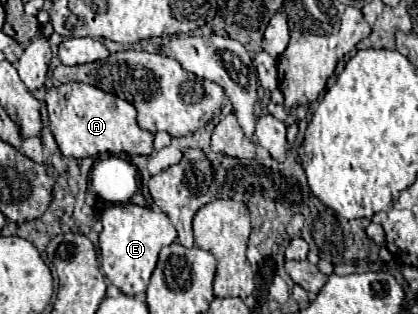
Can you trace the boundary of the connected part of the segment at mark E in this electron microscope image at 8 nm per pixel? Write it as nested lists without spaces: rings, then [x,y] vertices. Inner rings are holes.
[[[123,204],[123,206],[107,206],[101,214],[103,232],[99,234],[99,248],[101,248],[101,270],[115,284],[123,294],[135,296],[145,292],[149,278],[155,270],[159,250],[177,238],[177,230],[173,222],[159,210],[137,206],[137,204]]]

